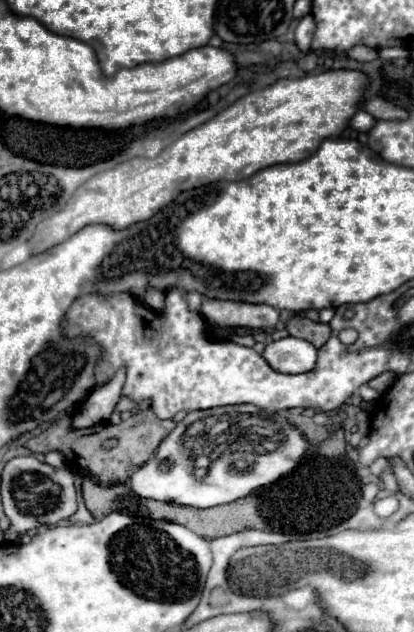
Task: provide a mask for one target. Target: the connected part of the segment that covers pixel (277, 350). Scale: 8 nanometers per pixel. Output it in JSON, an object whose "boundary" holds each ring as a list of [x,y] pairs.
{"boundary":[[[282,337],[266,345],[262,355],[270,367],[282,373],[310,371],[316,363],[316,347],[298,337]]]}

